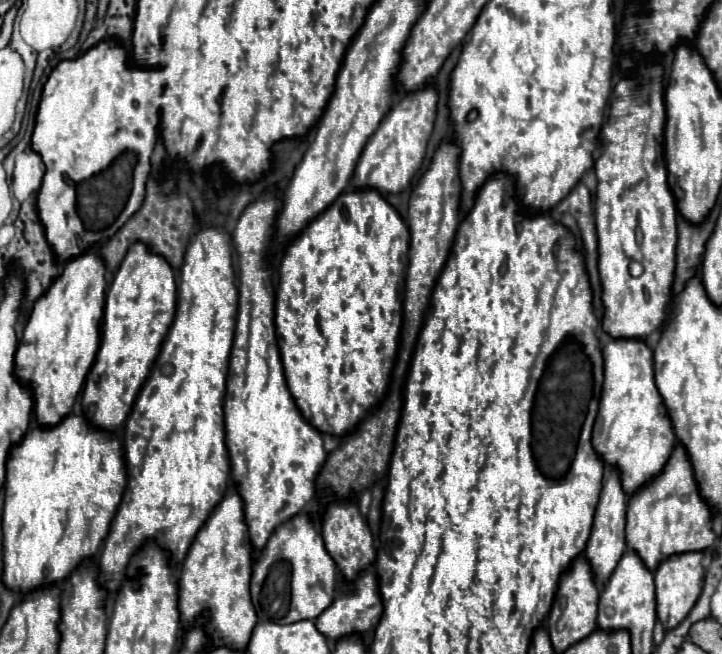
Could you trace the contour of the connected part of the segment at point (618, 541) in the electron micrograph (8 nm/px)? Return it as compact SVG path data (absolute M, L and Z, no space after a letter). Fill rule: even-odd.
M611 468L609 476L605 480L605 486L601 490L601 498L599 498L599 504L597 504L593 530L591 530L587 548L585 548L585 558L589 560L593 576L595 576L595 582L599 586L607 584L607 580L611 578L611 572L615 572L619 560L627 552L627 546L625 546L625 510L627 510L627 496L625 496L625 492L621 488L619 472L615 468Z

